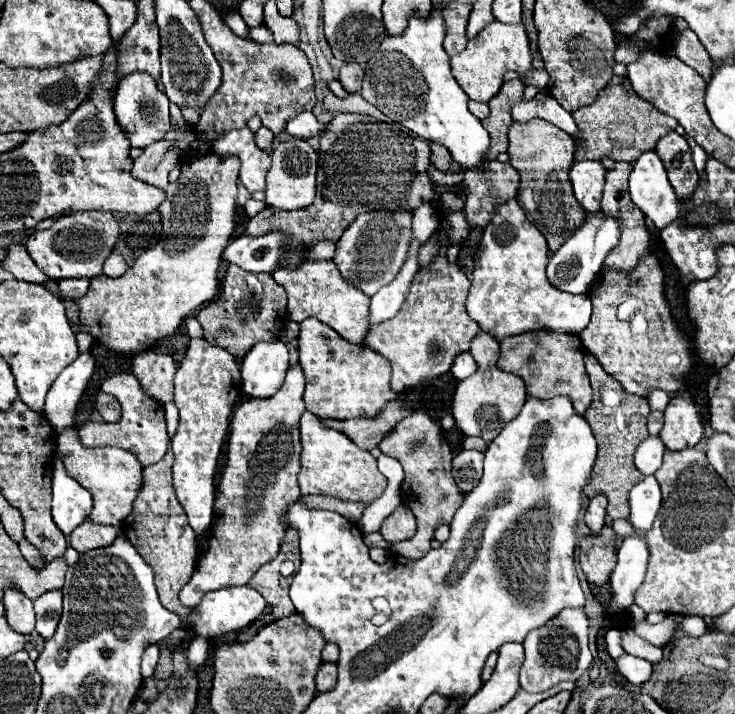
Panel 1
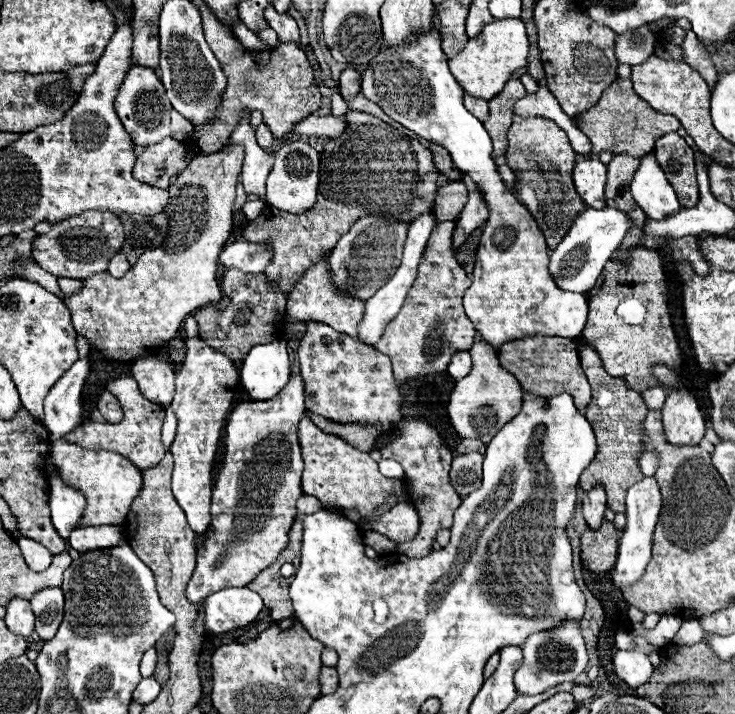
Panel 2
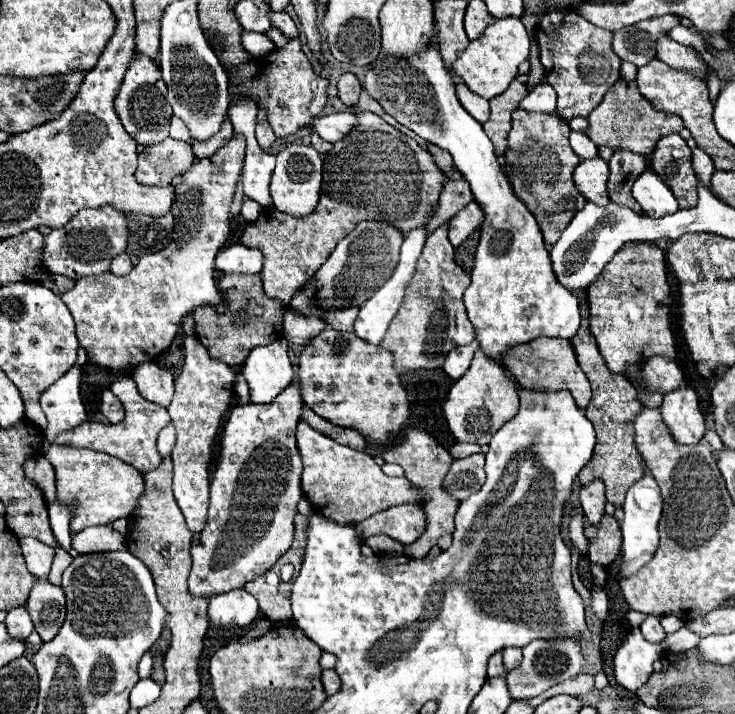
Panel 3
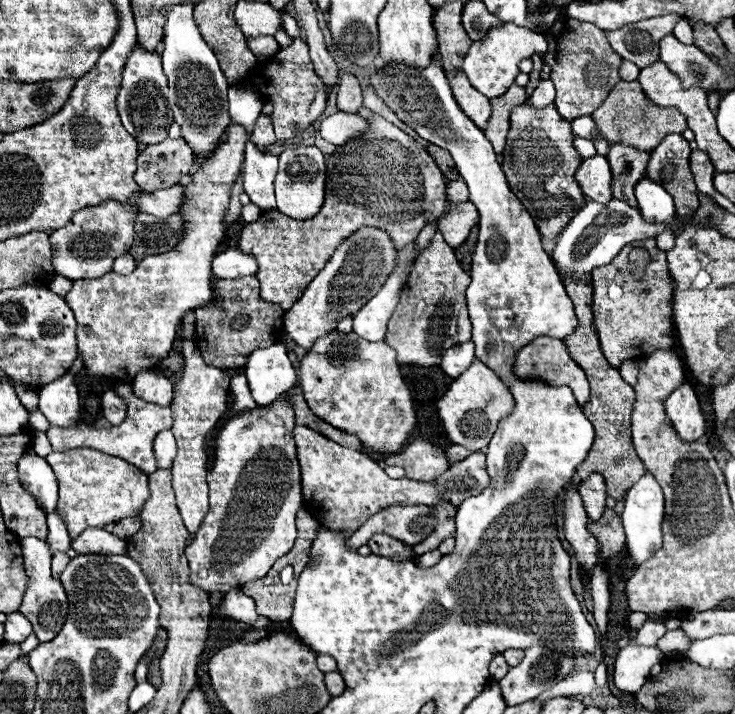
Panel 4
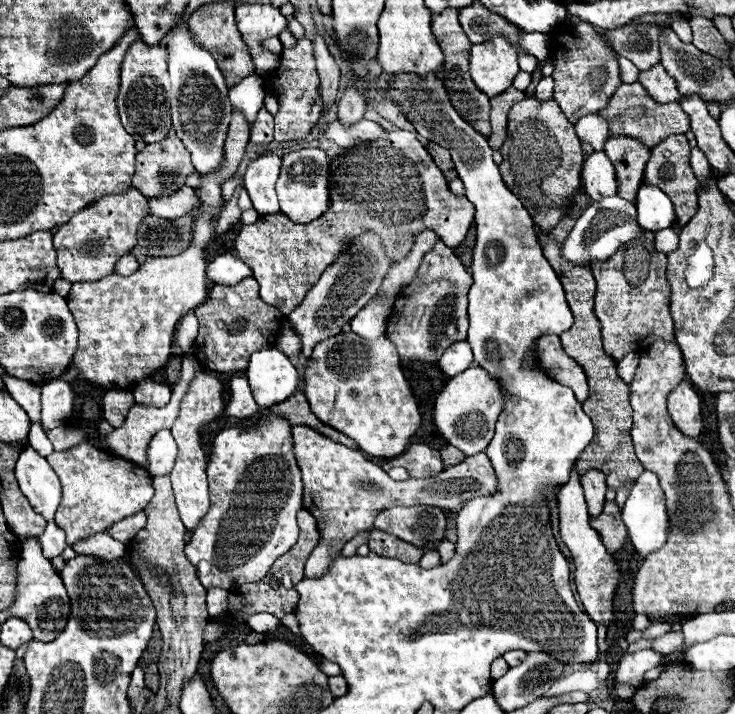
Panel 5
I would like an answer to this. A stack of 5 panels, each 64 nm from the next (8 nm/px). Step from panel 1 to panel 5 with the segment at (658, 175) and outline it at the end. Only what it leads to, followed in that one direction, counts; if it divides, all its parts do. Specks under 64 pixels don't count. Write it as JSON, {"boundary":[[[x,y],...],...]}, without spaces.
{"boundary":[[[644,184],[638,190],[636,206],[638,206],[638,224],[644,230],[658,232],[658,230],[670,228],[676,220],[676,212],[670,198],[656,186]]]}

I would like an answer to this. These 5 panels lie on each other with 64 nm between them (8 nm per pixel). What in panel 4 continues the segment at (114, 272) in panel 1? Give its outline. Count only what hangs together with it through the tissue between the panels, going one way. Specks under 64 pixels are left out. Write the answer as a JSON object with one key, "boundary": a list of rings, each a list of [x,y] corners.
{"boundary":[[[124,254],[124,256],[120,256],[120,258],[114,260],[114,268],[112,270],[116,274],[132,274],[134,268],[136,268],[136,260],[130,254]]]}

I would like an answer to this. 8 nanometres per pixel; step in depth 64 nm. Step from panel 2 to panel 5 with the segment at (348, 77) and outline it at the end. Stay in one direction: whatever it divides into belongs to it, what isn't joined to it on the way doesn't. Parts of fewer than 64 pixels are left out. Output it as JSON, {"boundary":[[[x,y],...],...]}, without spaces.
{"boundary":[[[354,86],[346,88],[342,100],[338,102],[338,118],[342,124],[350,126],[356,124],[360,118],[364,118],[366,112],[366,100],[362,96],[362,92]]]}

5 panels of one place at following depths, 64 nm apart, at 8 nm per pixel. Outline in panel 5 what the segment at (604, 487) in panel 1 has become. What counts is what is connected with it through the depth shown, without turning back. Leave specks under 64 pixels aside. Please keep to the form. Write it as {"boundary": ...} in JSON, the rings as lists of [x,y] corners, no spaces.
{"boundary":[[[578,188],[576,196],[572,198],[570,206],[568,206],[568,214],[550,230],[550,232],[542,232],[538,234],[538,240],[542,244],[544,256],[548,258],[548,262],[552,264],[552,268],[556,270],[564,290],[566,290],[566,300],[568,306],[574,314],[574,324],[572,328],[568,328],[566,332],[560,334],[560,340],[564,344],[564,350],[584,368],[586,376],[588,376],[588,384],[590,384],[590,396],[584,402],[584,412],[592,418],[594,422],[594,438],[592,442],[584,448],[584,452],[578,456],[576,460],[576,472],[582,476],[584,472],[592,470],[592,468],[600,468],[606,474],[606,482],[610,488],[618,490],[622,484],[626,484],[628,480],[636,480],[640,476],[640,472],[644,472],[640,460],[634,454],[632,448],[632,440],[630,440],[630,428],[632,428],[632,408],[630,408],[630,390],[628,384],[622,382],[616,374],[616,360],[612,360],[604,348],[602,348],[602,336],[600,336],[600,322],[594,314],[594,278],[592,278],[592,270],[590,266],[582,266],[582,264],[574,264],[568,262],[562,256],[562,246],[566,242],[566,236],[570,234],[572,226],[576,224],[576,220],[580,218],[580,214],[590,206],[590,198],[586,196],[584,188]]]}

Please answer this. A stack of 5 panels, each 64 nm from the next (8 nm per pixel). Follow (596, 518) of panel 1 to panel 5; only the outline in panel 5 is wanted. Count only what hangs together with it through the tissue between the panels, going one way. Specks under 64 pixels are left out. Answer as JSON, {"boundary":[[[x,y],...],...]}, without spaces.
{"boundary":[[[588,470],[584,476],[580,476],[586,502],[588,502],[588,512],[590,516],[598,516],[604,506],[604,492],[606,492],[606,474],[600,470]]]}

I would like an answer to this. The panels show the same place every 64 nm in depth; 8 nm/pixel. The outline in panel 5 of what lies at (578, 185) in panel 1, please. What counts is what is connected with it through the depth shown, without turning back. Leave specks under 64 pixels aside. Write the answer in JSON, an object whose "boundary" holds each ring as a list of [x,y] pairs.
{"boundary":[[[592,152],[582,166],[582,186],[592,200],[618,194],[618,182],[612,162],[604,152]]]}

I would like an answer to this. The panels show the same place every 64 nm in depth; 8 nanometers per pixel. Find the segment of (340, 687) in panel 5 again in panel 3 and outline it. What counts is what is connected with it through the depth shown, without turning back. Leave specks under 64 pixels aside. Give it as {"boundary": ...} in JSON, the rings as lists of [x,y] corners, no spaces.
{"boundary":[[[324,670],[322,672],[322,682],[324,682],[324,690],[326,690],[328,696],[340,692],[340,686],[342,686],[340,684],[340,676],[334,670]]]}

